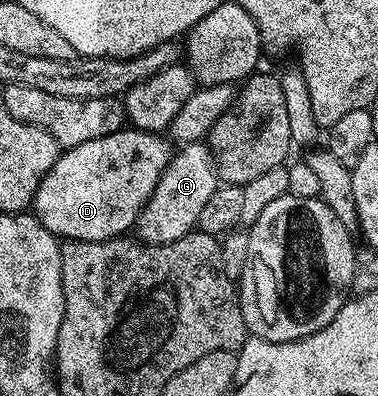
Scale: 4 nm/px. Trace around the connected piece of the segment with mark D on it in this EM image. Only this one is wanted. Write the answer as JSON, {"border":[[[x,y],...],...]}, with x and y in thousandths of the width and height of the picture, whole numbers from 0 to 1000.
{"border":[[[320,326],[280,346],[249,346],[249,356],[217,356],[217,366],[161,379],[143,417],[132,417],[132,437],[111,447],[85,500],[82,530],[98,558],[161,606],[280,609],[325,596],[357,576],[373,528],[397,508],[458,389],[447,354],[431,338],[397,331]]]}

